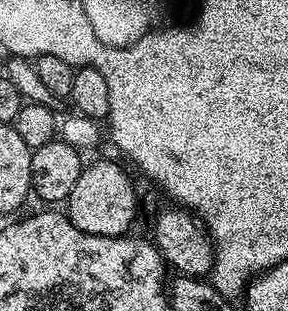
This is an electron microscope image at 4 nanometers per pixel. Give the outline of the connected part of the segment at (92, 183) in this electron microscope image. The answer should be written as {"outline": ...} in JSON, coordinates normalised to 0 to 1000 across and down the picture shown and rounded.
{"outline":[[[392,511],[361,514],[326,531],[299,527],[285,540],[233,650],[233,691],[247,717],[274,730],[274,743],[302,743],[316,756],[427,762],[458,740],[448,733],[476,698],[476,621],[431,537],[406,531],[420,524]]]}

